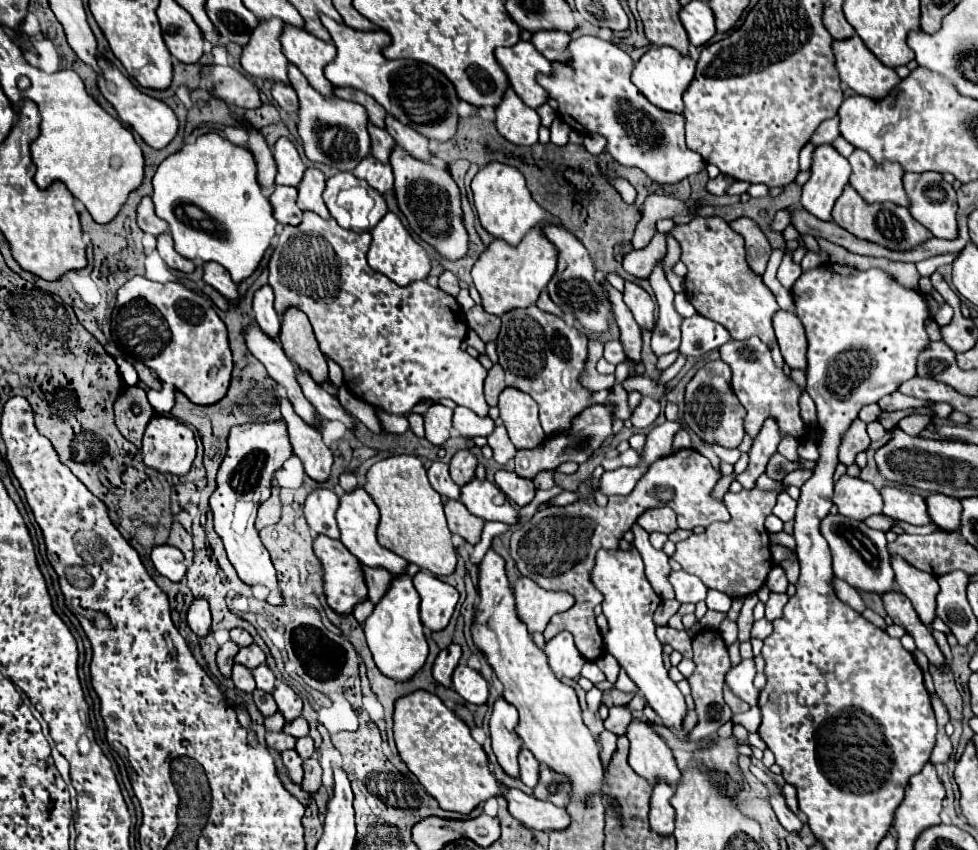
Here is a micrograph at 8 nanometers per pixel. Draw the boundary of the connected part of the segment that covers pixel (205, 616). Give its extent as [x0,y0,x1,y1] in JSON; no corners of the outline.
[187,599,211,639]

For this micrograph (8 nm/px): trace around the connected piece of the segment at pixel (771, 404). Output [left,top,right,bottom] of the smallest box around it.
[721,339,805,439]

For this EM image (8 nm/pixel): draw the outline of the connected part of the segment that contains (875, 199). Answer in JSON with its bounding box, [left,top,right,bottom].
[849,149,907,207]

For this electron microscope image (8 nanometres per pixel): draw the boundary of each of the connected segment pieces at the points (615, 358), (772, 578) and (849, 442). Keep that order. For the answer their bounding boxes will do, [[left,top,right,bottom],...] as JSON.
[[603,341,626,365],[765,565,789,593],[839,419,869,465]]

